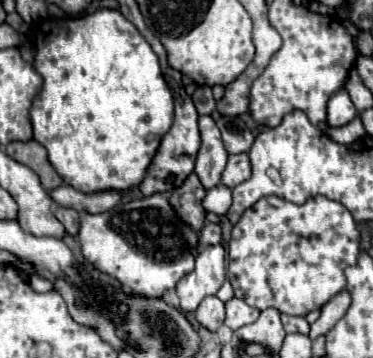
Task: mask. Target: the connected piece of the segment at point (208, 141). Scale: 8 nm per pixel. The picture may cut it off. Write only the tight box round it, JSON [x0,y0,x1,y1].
[194,116,228,190]

